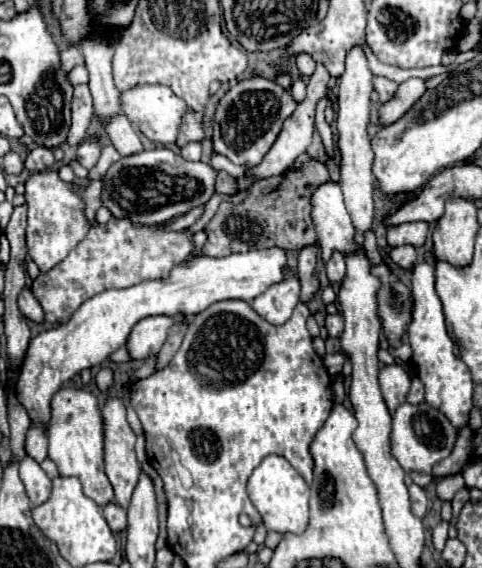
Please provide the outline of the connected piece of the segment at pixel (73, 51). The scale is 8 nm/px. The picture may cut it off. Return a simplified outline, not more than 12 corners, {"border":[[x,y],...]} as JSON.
{"border":[[67,46],[61,52],[63,70],[83,64],[79,46]]}

